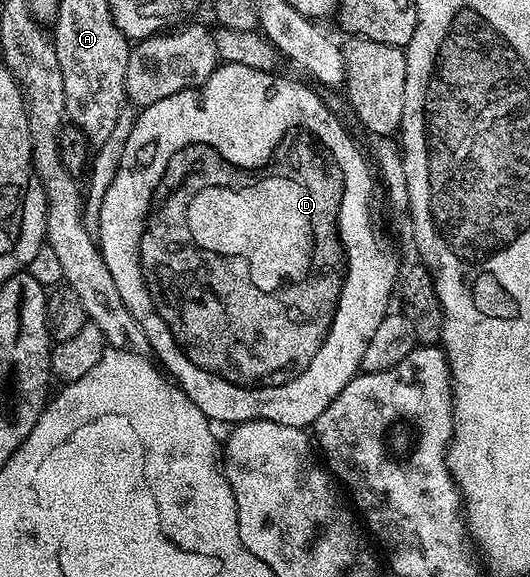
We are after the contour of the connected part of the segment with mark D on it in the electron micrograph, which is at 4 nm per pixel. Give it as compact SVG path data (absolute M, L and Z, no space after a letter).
M222 62L216 70L207 77L207 81L201 87L189 87L185 91L175 93L171 97L163 97L163 101L155 101L149 107L142 107L136 112L134 128L127 140L127 147L123 152L122 161L119 162L118 172L115 179L107 188L107 193L103 196L102 213L99 215L99 225L95 232L99 240L102 259L106 262L111 276L115 279L115 284L119 288L119 294L123 297L123 303L132 313L135 321L142 327L143 333L149 339L149 347L152 354L159 360L160 366L175 380L178 387L199 405L199 409L214 424L229 423L236 425L255 421L256 419L266 419L275 421L281 425L291 425L302 429L312 428L314 421L339 397L341 390L349 384L353 378L361 371L363 353L367 349L367 341L371 341L375 329L379 329L379 321L383 321L385 315L390 314L389 298L394 298L395 288L399 283L399 266L397 259L381 244L381 239L377 236L377 231L373 228L373 179L375 183L375 171L370 160L365 160L365 155L361 152L361 147L349 136L349 131L336 119L335 111L325 104L324 98L312 91L312 86L304 87L301 83L296 83L293 79L284 79L281 73L272 71L260 71L259 69L247 69L247 65L238 63Z

